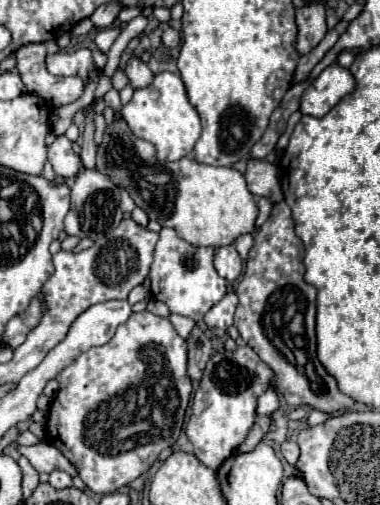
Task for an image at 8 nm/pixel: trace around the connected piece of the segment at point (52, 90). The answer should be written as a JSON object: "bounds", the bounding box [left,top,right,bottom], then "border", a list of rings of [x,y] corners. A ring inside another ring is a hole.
{"bounds":[17,40,83,107],"border":[[[56,40],[39,45],[23,45],[17,49],[17,71],[25,81],[29,93],[53,103],[55,107],[73,103],[83,93],[83,81],[79,77],[57,77],[45,67],[45,55],[58,52]]]}

